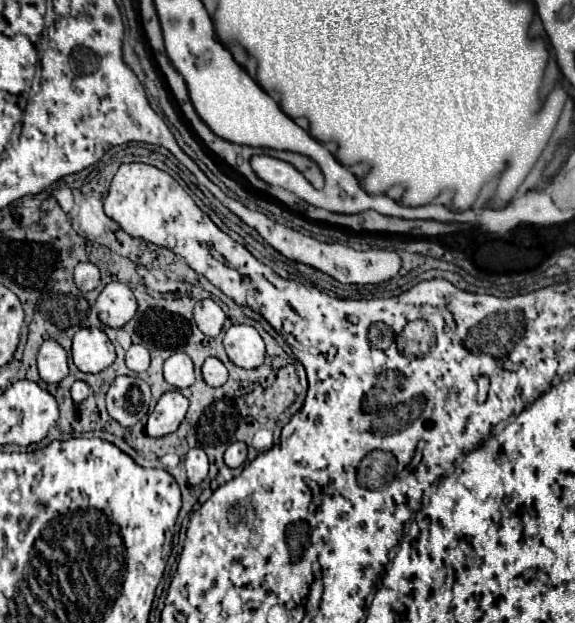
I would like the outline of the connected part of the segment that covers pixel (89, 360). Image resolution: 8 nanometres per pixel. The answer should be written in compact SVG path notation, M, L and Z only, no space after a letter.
M82 328L72 340L72 360L82 372L102 372L116 360L114 344L100 328Z

